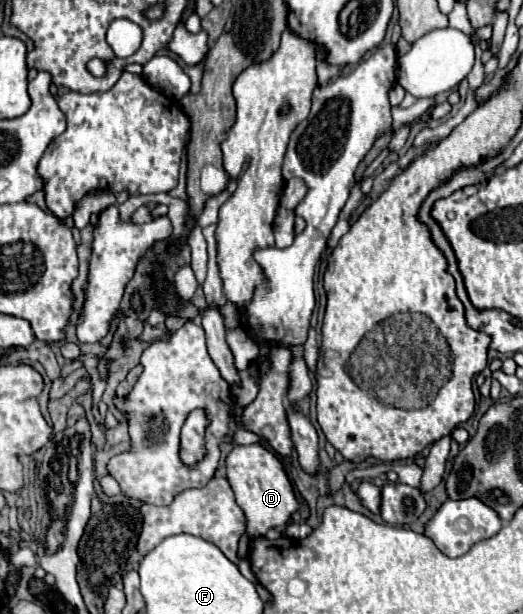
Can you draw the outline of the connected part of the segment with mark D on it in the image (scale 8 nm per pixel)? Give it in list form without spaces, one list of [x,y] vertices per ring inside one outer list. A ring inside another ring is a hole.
[[[262,444],[234,446],[232,452],[226,456],[226,470],[236,502],[246,514],[246,532],[250,538],[264,536],[270,528],[286,526],[290,516],[298,510],[298,500],[294,496],[294,488],[284,472],[282,462]]]

